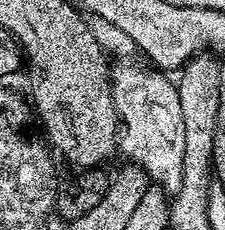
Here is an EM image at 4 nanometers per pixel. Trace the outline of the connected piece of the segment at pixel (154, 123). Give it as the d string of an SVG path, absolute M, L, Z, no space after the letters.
M121 58L111 68L113 101L123 129L123 152L129 155L128 159L132 163L138 164L149 175L156 187L164 189L166 193L176 194L183 182L186 133L177 85L156 67L133 62L132 59Z

